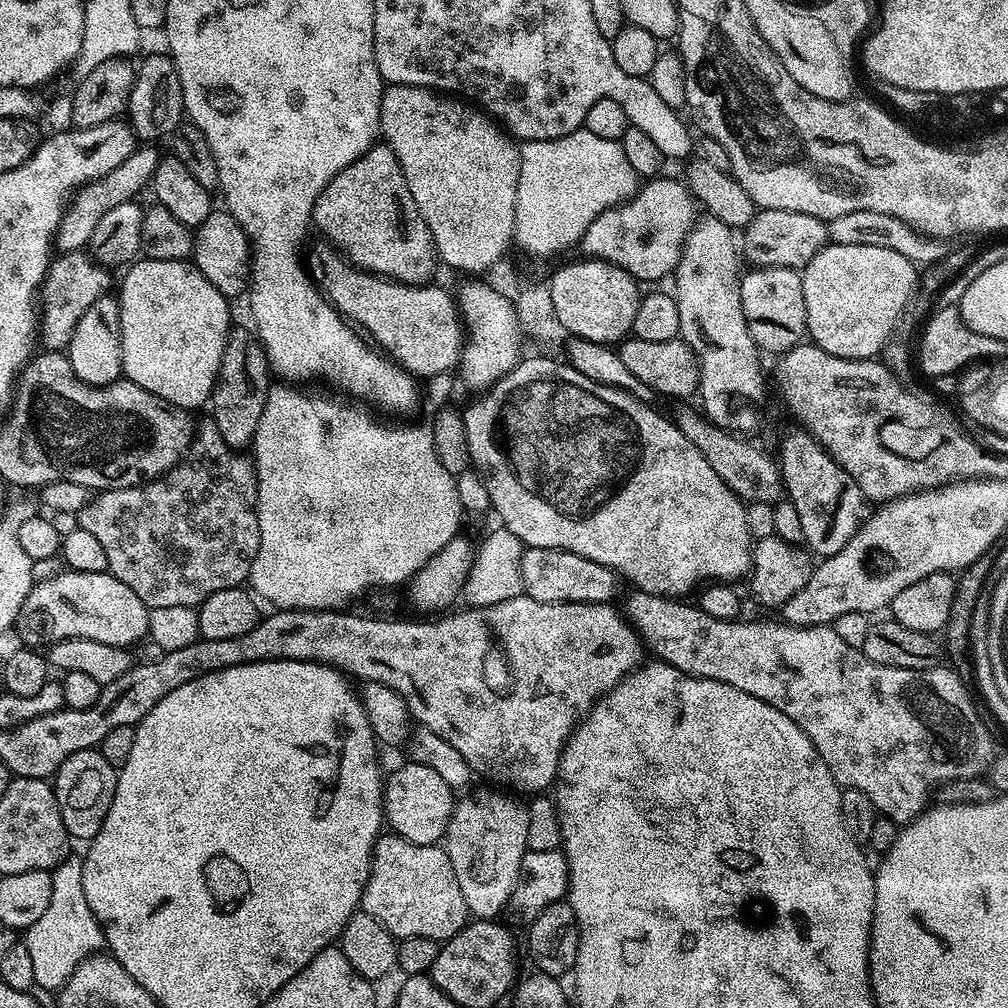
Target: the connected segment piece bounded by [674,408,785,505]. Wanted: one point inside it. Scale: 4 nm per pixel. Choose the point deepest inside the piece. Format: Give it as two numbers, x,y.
755,478

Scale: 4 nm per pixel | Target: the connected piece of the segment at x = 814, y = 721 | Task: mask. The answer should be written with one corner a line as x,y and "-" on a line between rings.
639,590
635,591
634,594
628,602
627,619
640,633
641,637
647,641
651,651
653,648
660,655
657,657
663,663
674,666
691,676
706,678
714,682
726,682
726,686
734,686
737,690
746,690
746,694
754,694
754,698
762,698
762,702
774,706
774,710
782,710
782,714
786,714
786,718
790,718
790,722
798,725
806,734
806,738
810,738
810,742
814,742
822,762
826,762
830,774
841,789
862,790
862,794
866,794
866,798
870,798
870,802
876,807
877,813
890,818
897,826
911,824
921,812
925,811
930,804
928,795
931,797
937,786
944,785
949,780
983,777
992,767
993,759
998,752
996,744
992,741
992,736
988,733
988,728
984,725
983,718
976,713
976,708
972,705
973,693
970,688
970,693
968,693
967,686
960,681
963,680
961,673
951,667
941,666
927,668
926,670
906,670
905,668
882,666
881,664
870,662
870,658
866,658
861,649
846,646
846,642
842,642
842,638
838,638
838,634
834,634
832,627
827,624
814,626
813,628
798,628
794,627
793,624
783,622
775,622
776,624
774,624
770,620
766,620
762,624
746,624
738,618
719,620
701,612
697,605
692,602
690,604
680,604
684,602
676,598
655,596
649,592

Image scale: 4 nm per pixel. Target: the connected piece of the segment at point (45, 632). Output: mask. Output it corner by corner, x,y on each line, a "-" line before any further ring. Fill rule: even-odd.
66,570
63,575
58,576
50,580
38,580
35,581
32,589
29,592
29,596
25,600
24,606
21,608
20,616
18,619
18,629
25,636
25,641
28,641
31,645
39,645
39,640
43,642
55,642
57,640
69,640
77,636
78,638
86,638
87,640
93,640
94,642
106,642
106,646
114,646
123,650
131,649
131,644
136,644
141,639
142,641
148,635
148,607
142,602
142,598
138,598
138,594
134,594
134,590
130,590
130,586
126,586
122,582
118,582
118,578
114,578
111,572
99,572
98,574
86,574
85,572
73,572

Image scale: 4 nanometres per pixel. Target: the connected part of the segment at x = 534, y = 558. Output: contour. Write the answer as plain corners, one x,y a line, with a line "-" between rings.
525,547
522,558
524,595
551,604
603,604
616,592
617,573
590,558
557,548

